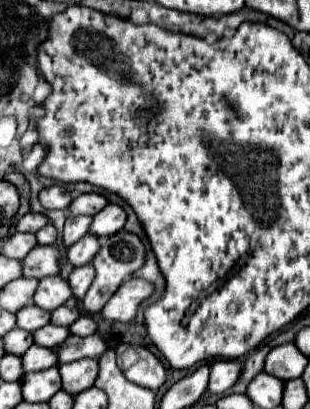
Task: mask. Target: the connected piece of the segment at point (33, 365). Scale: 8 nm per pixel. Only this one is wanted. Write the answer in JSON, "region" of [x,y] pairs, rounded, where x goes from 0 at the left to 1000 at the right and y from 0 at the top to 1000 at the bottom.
{"region":[[[97,846],[77,866],[71,866],[71,895],[77,895],[77,914],[84,910],[123,910],[161,895],[181,895],[181,861],[161,851],[129,851],[129,846]]]}

